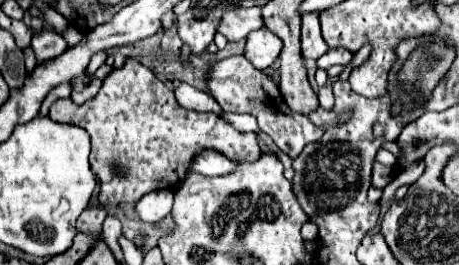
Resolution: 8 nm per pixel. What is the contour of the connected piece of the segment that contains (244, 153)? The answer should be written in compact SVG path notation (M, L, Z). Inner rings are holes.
M128 59L122 69L114 69L94 99L84 105L76 105L70 97L56 99L50 113L52 121L72 123L88 131L92 143L90 167L100 181L100 205L124 205L150 191L178 189L194 155L204 149L216 149L232 161L252 161L254 151L260 151L256 133L236 131L220 115L180 107L174 91L134 59ZM112 163L120 163L124 173L118 175Z

